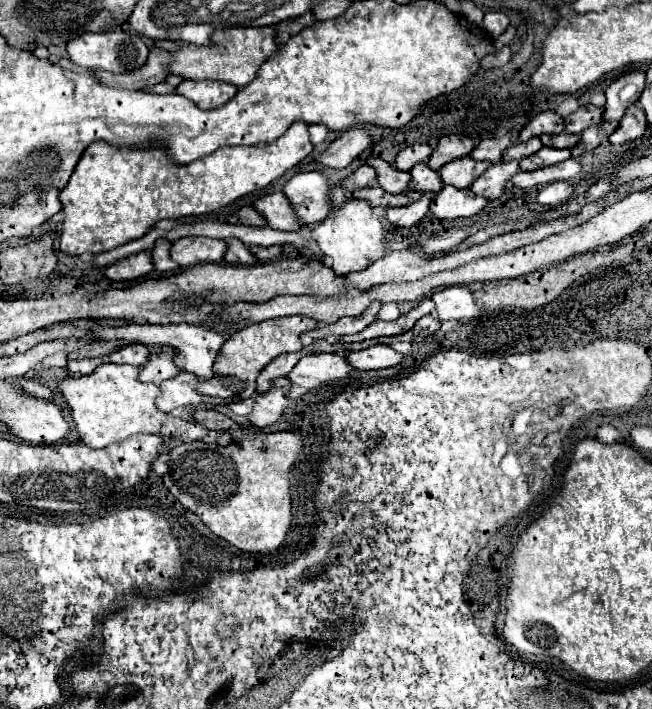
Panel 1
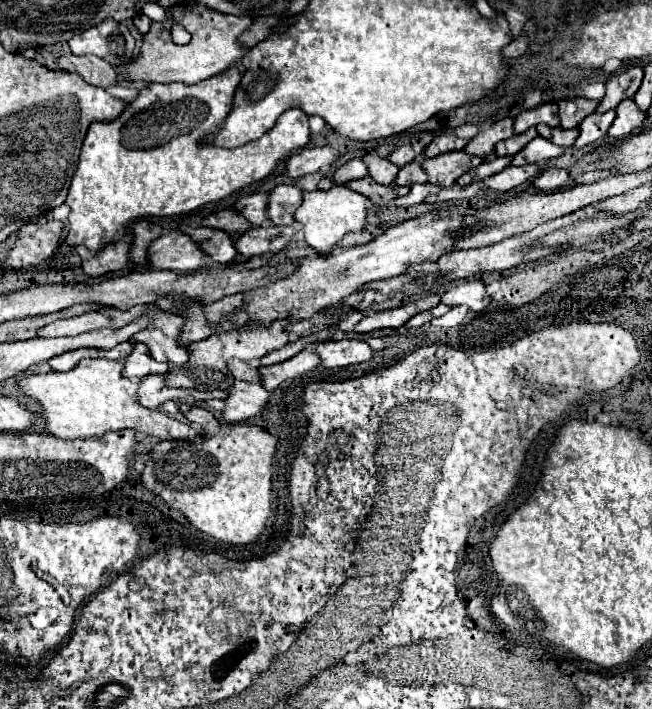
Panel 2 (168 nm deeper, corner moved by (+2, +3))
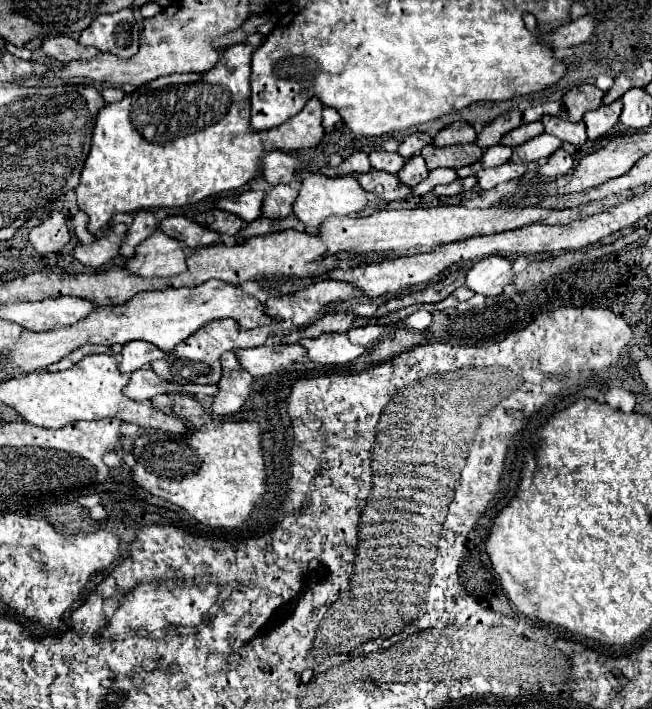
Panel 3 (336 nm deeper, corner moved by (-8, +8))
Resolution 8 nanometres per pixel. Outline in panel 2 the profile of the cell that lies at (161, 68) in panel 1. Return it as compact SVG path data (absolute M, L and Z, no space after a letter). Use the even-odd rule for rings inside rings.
M66 56L58 60L60 68L66 72L74 72L80 74L88 84L92 86L100 86L100 88L108 88L114 86L118 82L118 72L112 64L104 62L98 56Z

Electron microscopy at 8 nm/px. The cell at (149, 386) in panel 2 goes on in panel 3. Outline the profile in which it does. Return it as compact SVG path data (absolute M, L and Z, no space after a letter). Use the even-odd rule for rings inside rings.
M138 369L130 375L130 383L124 387L124 395L136 401L148 401L158 393L178 393L180 385L160 379L152 369Z

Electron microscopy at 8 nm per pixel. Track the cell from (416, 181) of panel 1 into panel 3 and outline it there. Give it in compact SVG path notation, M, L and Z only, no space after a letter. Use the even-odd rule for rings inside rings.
M420 155L408 159L406 165L398 171L398 179L408 187L416 187L426 177L428 177L428 169L426 169L426 163L424 163L424 159Z

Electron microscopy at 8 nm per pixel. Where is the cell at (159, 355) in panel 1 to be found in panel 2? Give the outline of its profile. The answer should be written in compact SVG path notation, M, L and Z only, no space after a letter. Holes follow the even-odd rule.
M134 344L134 352L126 358L124 362L124 370L122 374L126 378L144 378L148 374L166 374L168 372L168 364L166 362L156 362L150 356L150 350L146 344Z

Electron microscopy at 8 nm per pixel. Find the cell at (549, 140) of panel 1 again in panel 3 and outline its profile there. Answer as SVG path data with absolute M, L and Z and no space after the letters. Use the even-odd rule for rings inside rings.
M544 115L542 119L546 133L558 137L564 143L572 143L572 145L582 145L586 143L586 125L580 123L572 123L568 119L562 117L552 117L552 115Z

